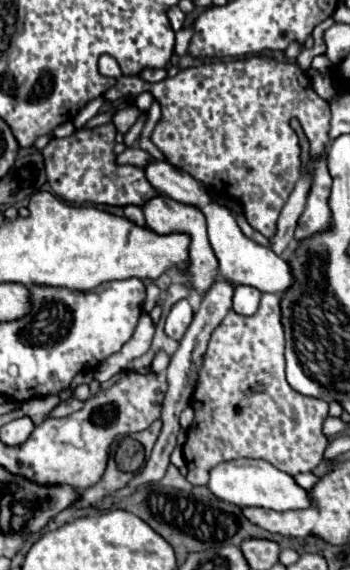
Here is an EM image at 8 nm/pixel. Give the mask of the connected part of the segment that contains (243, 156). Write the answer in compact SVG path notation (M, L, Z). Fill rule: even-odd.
M107 54L99 58L98 69L102 75L117 80L117 85L103 95L107 103L127 101L133 105L143 91L153 95L163 107L163 115L151 133L151 141L171 165L193 175L193 179L201 179L209 191L231 192L231 199L241 205L255 231L265 237L275 235L275 221L301 177L301 167L303 171L311 172L313 184L307 207L297 223L295 239L301 241L331 225L331 211L327 205L331 191L331 175L327 169L329 101L315 93L309 75L297 65L281 63L267 55L253 55L245 61L213 61L201 67L183 69L179 75L159 83L123 76L117 61ZM273 83L289 85L289 99L285 99L285 91L273 87ZM291 117L299 119L309 137L313 161L307 165L301 165L299 161L299 139L289 127Z

